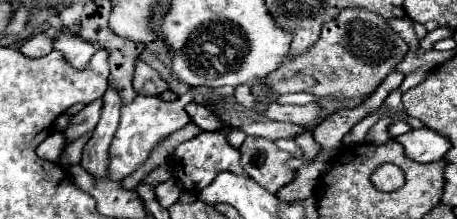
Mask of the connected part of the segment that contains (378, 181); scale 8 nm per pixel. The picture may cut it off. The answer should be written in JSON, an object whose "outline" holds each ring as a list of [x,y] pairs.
{"outline":[[[385,162],[371,174],[371,182],[379,190],[397,190],[403,184],[403,176],[401,176],[401,170],[395,164]]]}

